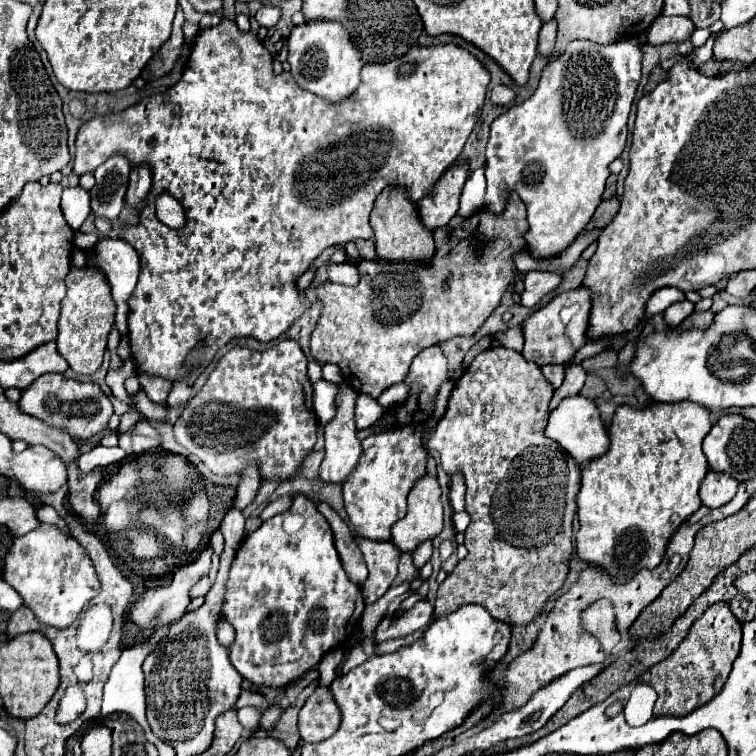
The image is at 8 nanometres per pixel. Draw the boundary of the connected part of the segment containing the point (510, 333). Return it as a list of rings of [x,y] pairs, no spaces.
[[[515,326],[515,328],[509,328],[505,332],[497,332],[493,336],[503,348],[511,348],[511,350],[521,350],[523,348],[523,332],[521,332],[521,326]]]

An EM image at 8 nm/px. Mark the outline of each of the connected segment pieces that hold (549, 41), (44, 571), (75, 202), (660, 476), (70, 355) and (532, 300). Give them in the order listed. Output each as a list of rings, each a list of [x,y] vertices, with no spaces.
[[[555,18],[545,22],[541,28],[541,36],[539,36],[539,54],[551,54],[553,46],[555,46],[555,30],[557,30],[557,22]]]
[[[41,522],[39,528],[15,538],[11,550],[5,556],[5,582],[9,582],[25,600],[25,606],[33,608],[35,616],[55,628],[67,628],[79,612],[99,594],[99,582],[95,568],[85,554],[83,546],[75,538],[67,538],[61,530]]]
[[[81,186],[77,188],[65,188],[61,198],[61,210],[67,220],[67,224],[73,230],[79,230],[79,226],[85,222],[85,218],[91,214],[91,196]]]
[[[691,402],[649,404],[643,410],[619,406],[609,428],[609,452],[591,460],[591,464],[581,474],[581,490],[577,494],[577,556],[601,568],[615,582],[631,580],[639,570],[659,566],[673,532],[701,508],[699,484],[709,470],[701,444],[713,424],[715,420],[711,418],[711,410]]]
[[[71,268],[65,278],[67,296],[61,302],[59,336],[57,350],[69,362],[71,370],[77,374],[93,374],[101,362],[107,348],[107,336],[115,324],[115,300],[111,296],[111,286],[105,274],[97,268]]]
[[[527,272],[523,278],[525,290],[521,294],[521,304],[531,308],[535,306],[545,294],[549,294],[551,290],[555,290],[561,282],[561,276],[555,272]]]

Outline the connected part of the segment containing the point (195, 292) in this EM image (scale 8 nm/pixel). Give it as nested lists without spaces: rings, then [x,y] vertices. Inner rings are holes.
[[[223,18],[217,26],[199,30],[199,34],[193,40],[191,54],[185,62],[185,70],[181,80],[171,86],[167,92],[143,98],[135,106],[123,110],[121,114],[107,114],[105,118],[93,118],[81,126],[77,134],[77,152],[75,152],[75,162],[73,162],[73,172],[75,174],[85,174],[85,172],[95,172],[105,158],[113,154],[129,154],[131,166],[139,164],[151,164],[153,168],[153,186],[143,202],[143,210],[139,216],[139,224],[127,226],[119,232],[119,238],[123,238],[127,244],[131,244],[141,260],[141,272],[139,272],[139,282],[137,288],[133,290],[133,296],[127,300],[129,306],[129,346],[131,346],[131,358],[135,362],[135,370],[149,374],[149,376],[161,376],[171,382],[179,382],[185,376],[189,376],[189,384],[195,384],[199,374],[205,372],[205,368],[213,362],[215,354],[229,344],[233,338],[255,338],[259,342],[271,342],[279,338],[289,326],[311,306],[307,300],[305,292],[299,292],[297,288],[297,278],[307,272],[311,262],[331,246],[345,246],[351,240],[357,238],[373,238],[373,230],[369,224],[369,214],[373,210],[373,202],[379,196],[381,190],[387,186],[403,186],[407,188],[407,196],[411,202],[419,202],[433,186],[435,182],[443,176],[443,172],[457,160],[461,154],[469,134],[473,132],[487,84],[489,84],[489,72],[483,68],[483,64],[469,54],[467,50],[455,46],[455,44],[439,44],[439,46],[413,46],[405,58],[397,58],[387,64],[365,64],[361,70],[361,86],[347,98],[343,98],[337,104],[327,102],[325,98],[297,86],[293,76],[289,72],[275,74],[273,72],[273,56],[271,52],[263,46],[263,42],[253,34],[253,32],[241,32],[233,20]],[[163,192],[169,192],[175,196],[183,210],[185,210],[185,226],[179,230],[173,230],[165,226],[157,216],[155,216],[155,198]],[[201,346],[201,352],[197,358],[189,360],[189,352],[193,348]]]

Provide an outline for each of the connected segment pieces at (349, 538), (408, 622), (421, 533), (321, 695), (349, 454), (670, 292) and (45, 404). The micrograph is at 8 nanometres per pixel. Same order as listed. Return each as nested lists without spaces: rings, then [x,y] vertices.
[[[317,502],[317,508],[321,508],[321,514],[325,514],[325,518],[331,524],[331,530],[335,534],[337,552],[341,556],[341,562],[343,562],[351,582],[363,586],[363,582],[367,580],[367,564],[363,560],[363,554],[361,554],[349,526],[339,518],[339,514],[327,502]]]
[[[427,600],[417,602],[413,608],[403,610],[401,614],[387,614],[377,626],[375,640],[379,644],[393,638],[405,638],[417,630],[427,628],[427,624],[431,622],[431,616],[433,616],[433,606]]]
[[[425,476],[409,494],[409,512],[391,528],[391,542],[401,552],[413,552],[421,542],[433,540],[443,530],[441,488],[437,478]]]
[[[315,688],[299,712],[299,734],[305,742],[321,742],[333,736],[341,720],[329,688]]]
[[[331,420],[325,424],[325,458],[319,468],[319,480],[325,484],[343,482],[361,454],[357,428],[349,420]]]
[[[661,288],[653,294],[653,298],[649,298],[647,302],[647,314],[659,314],[663,312],[669,304],[673,302],[681,302],[681,298],[685,298],[685,294],[677,288]]]
[[[45,374],[45,378],[37,378],[29,390],[23,390],[19,400],[21,410],[25,414],[33,414],[45,422],[57,422],[53,426],[65,430],[75,440],[87,440],[107,430],[107,420],[113,414],[111,400],[101,392],[101,388],[93,382],[77,382],[73,378],[65,378],[63,374]]]

